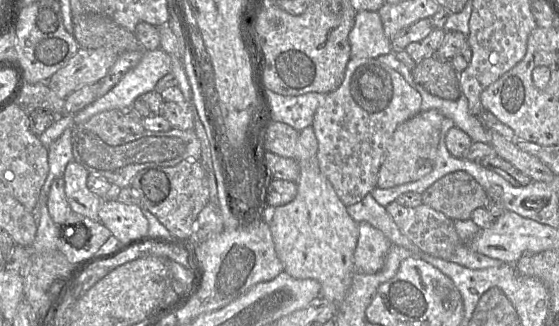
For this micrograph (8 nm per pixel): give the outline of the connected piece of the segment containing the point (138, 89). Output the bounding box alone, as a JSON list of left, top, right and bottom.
[74,48,191,125]

